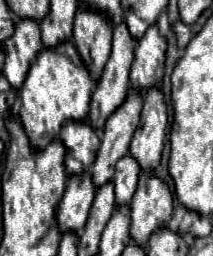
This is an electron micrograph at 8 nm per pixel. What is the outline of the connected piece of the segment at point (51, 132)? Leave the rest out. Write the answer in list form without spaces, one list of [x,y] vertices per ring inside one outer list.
[[[62,43],[56,49],[44,49],[38,55],[20,89],[22,105],[18,113],[32,149],[44,149],[52,143],[68,119],[86,119],[92,87],[94,81],[72,43]]]

